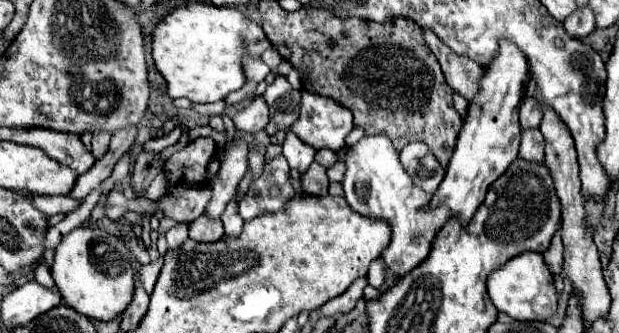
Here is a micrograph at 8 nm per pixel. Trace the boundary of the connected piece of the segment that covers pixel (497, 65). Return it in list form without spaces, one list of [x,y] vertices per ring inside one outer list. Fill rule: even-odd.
[[[501,41],[497,57],[485,67],[485,77],[481,77],[481,93],[469,103],[467,115],[463,119],[461,135],[453,157],[449,161],[445,179],[437,187],[431,203],[447,205],[453,215],[461,217],[461,223],[467,225],[483,203],[489,185],[501,177],[513,159],[519,155],[521,125],[519,125],[519,105],[525,95],[525,83],[529,79],[527,57],[511,41]]]

